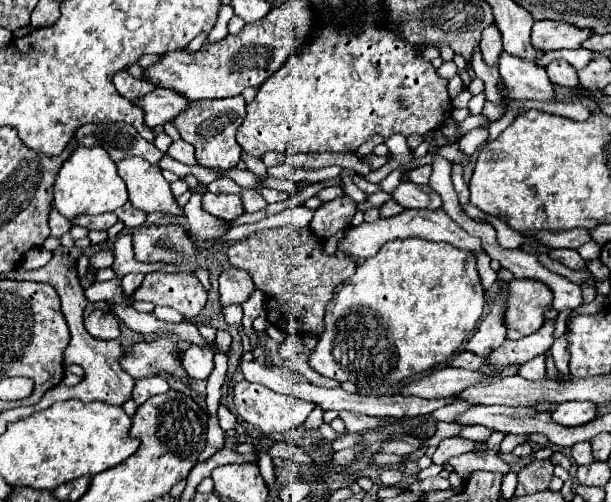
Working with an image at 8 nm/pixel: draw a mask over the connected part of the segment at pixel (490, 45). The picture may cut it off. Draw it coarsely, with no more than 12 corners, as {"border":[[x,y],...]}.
{"border":[[496,25],[484,29],[480,51],[486,65],[498,67],[502,37]]}

